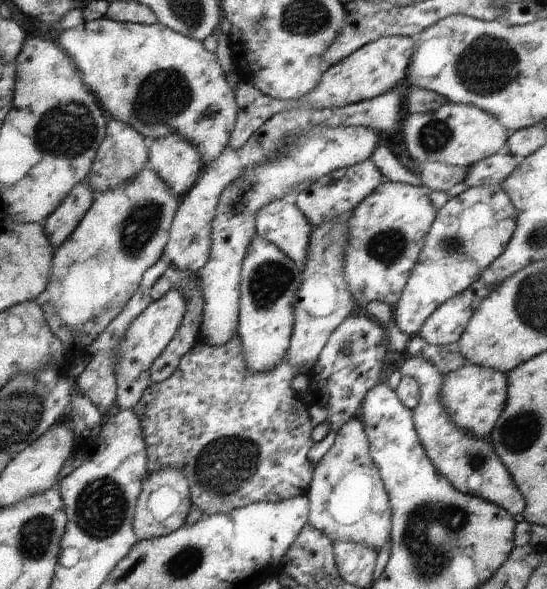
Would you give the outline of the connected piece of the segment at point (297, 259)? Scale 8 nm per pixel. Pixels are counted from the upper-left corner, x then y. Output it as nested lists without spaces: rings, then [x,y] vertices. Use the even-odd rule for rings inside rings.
[[[292,199],[273,200],[255,216],[257,235],[275,244],[295,264],[307,262],[312,226],[296,208]]]

